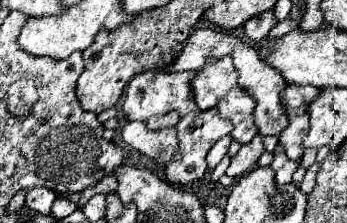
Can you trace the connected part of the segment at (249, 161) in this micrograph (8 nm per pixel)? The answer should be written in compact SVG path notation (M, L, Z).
M257 134L257 136L251 140L251 144L243 144L241 150L231 158L231 164L229 164L229 168L227 168L227 176L231 176L231 178L243 176L249 168L253 168L253 166L257 164L257 160L259 160L259 156L261 156L263 152L265 152L265 150L263 150L263 136Z

